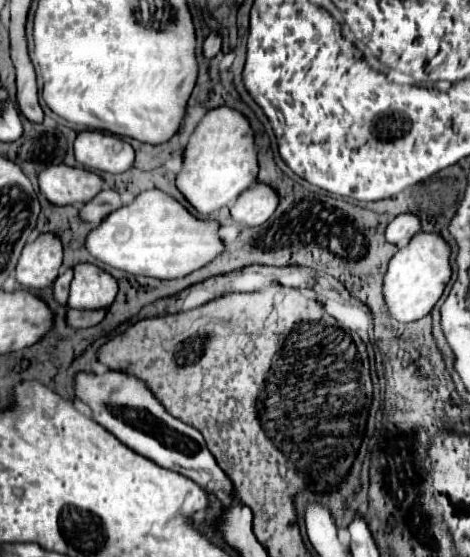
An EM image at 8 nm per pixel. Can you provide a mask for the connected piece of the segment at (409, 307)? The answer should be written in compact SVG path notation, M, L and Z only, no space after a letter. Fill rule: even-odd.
M416 233L410 243L392 257L384 277L384 299L388 303L390 315L404 323L426 317L442 297L450 277L450 245L438 233Z

